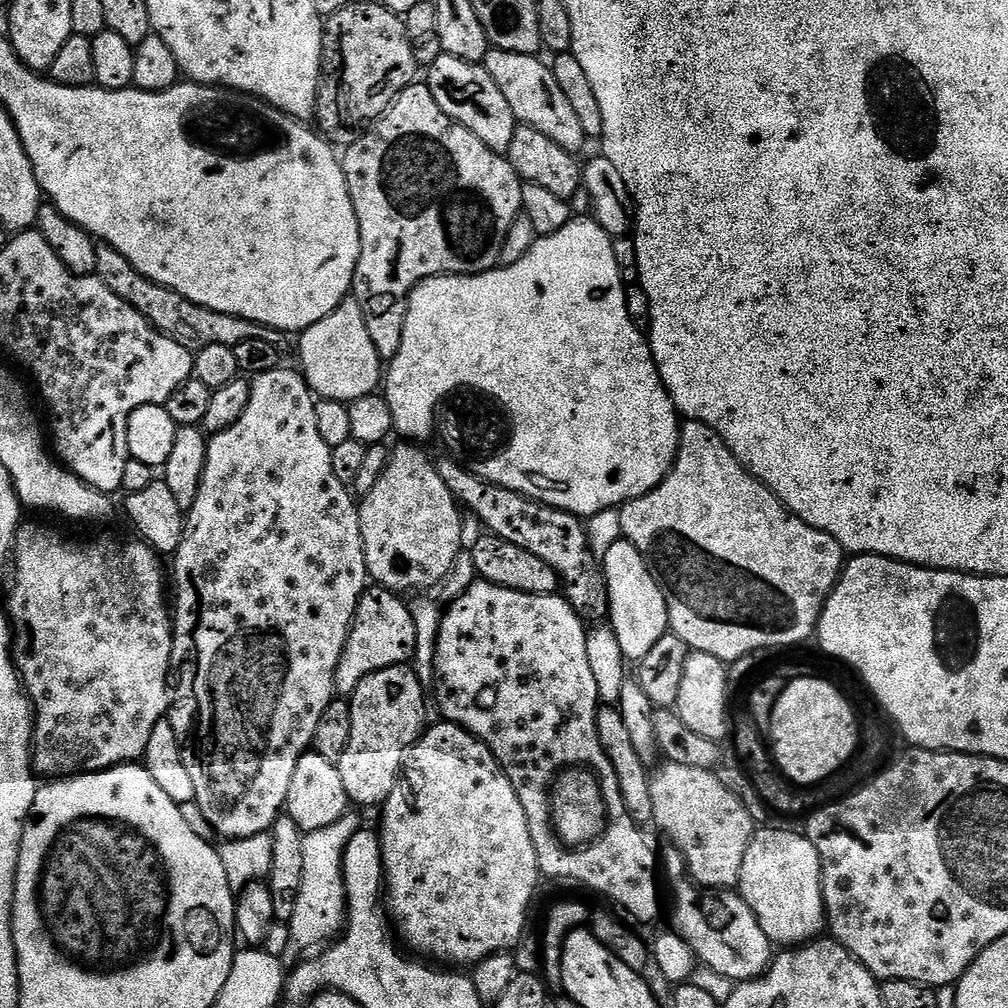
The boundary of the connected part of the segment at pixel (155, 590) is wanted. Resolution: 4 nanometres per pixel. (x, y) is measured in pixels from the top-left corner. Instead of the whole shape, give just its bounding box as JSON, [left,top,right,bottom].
[6,524,174,778]

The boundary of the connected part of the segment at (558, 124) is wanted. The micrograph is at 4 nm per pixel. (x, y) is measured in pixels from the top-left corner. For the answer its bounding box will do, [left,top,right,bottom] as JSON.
[482,48,586,154]

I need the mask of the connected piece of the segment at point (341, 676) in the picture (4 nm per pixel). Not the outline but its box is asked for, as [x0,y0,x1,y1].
[336,586,416,697]

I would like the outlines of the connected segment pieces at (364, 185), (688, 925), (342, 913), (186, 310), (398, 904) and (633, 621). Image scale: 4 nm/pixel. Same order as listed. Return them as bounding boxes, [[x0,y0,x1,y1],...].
[[342,82,524,361],[662,846,774,982],[287,814,361,953],[94,242,286,350],[378,722,542,966],[602,538,670,662]]

